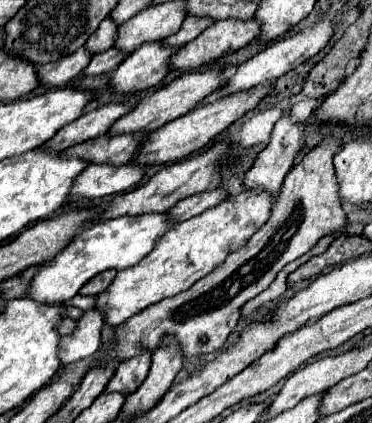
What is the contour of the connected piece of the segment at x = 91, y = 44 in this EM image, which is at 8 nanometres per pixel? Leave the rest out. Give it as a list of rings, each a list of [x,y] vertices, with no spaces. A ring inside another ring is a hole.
[[[108,18],[98,26],[98,30],[86,40],[86,50],[90,50],[92,54],[98,54],[98,52],[104,52],[108,48],[112,48],[112,42],[114,42],[114,32],[116,32],[116,26],[110,26],[108,24]]]

